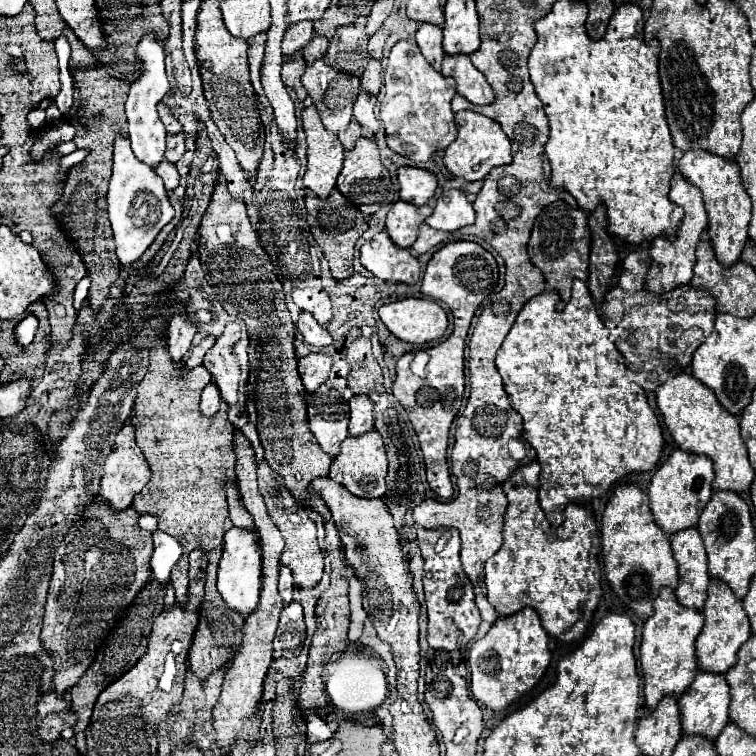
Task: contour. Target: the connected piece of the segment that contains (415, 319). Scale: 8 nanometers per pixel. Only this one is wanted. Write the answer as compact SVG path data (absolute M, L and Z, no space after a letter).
M404 298L384 304L378 310L386 328L410 344L426 344L444 336L448 328L446 312L438 302L426 298Z

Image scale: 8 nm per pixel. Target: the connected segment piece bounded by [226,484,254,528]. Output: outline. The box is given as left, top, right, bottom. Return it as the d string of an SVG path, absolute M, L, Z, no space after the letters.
M228 484L228 486L226 486L226 496L228 496L228 502L230 502L230 518L232 518L234 526L238 526L238 528L254 528L252 516L250 516L248 510L242 506L242 500L240 500L240 496L238 496L236 484Z

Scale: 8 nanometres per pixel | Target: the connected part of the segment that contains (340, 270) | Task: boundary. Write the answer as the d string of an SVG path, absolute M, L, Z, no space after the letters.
M334 190L326 200L320 200L318 196L310 194L306 196L306 212L308 212L308 226L316 240L316 244L322 248L324 258L330 264L330 272L336 280L344 280L352 276L352 258L354 258L354 246L356 240L362 236L362 232L368 228L362 212L350 204L338 190Z

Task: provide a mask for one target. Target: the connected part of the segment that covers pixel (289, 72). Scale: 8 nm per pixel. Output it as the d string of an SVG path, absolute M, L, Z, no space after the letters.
M294 52L294 56L286 56L284 66L282 66L282 80L288 88L292 88L296 92L300 102L304 102L304 98L308 96L300 82L300 76L304 70L306 70L306 62L302 58L302 52Z

